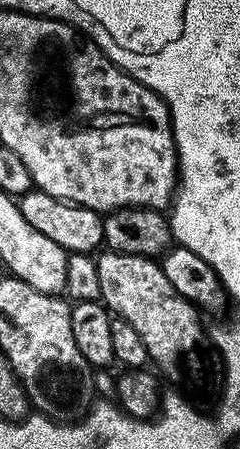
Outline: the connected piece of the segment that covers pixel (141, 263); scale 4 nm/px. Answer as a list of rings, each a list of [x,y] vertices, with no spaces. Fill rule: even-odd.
[[[106,249],[96,255],[99,268],[100,301],[110,315],[127,320],[139,332],[150,363],[166,374],[182,391],[201,390],[219,374],[219,358],[207,330],[201,327],[199,311],[192,302],[175,292],[160,261],[143,255],[127,255]]]

